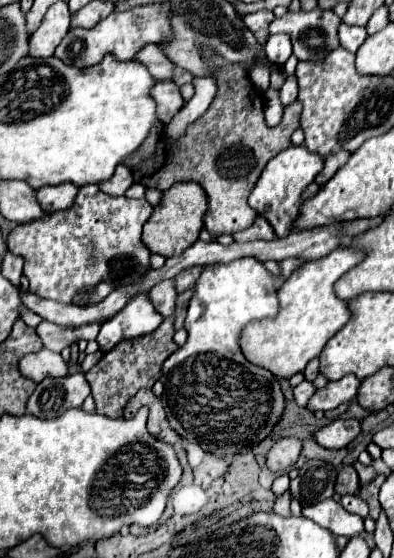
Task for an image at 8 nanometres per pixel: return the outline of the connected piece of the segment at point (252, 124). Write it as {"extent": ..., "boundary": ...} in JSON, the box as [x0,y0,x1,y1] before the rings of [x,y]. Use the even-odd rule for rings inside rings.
{"extent":[131,49,301,237],"boundary":[[[203,49],[203,57],[215,65],[213,79],[217,81],[217,95],[209,109],[193,121],[179,139],[169,139],[161,133],[157,149],[153,153],[153,171],[151,157],[139,167],[133,167],[131,173],[135,183],[141,183],[145,189],[165,191],[169,185],[179,181],[195,181],[207,193],[207,213],[205,223],[211,237],[221,233],[235,233],[247,229],[257,213],[247,205],[247,197],[253,191],[261,171],[267,161],[291,145],[291,135],[299,127],[301,101],[293,101],[283,109],[283,119],[275,127],[267,127],[263,117],[263,91],[259,91],[243,73],[243,65],[223,65],[211,49]]]}

